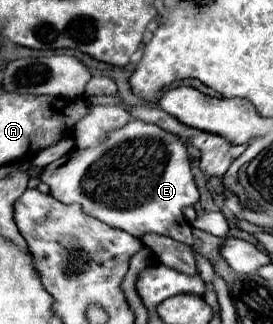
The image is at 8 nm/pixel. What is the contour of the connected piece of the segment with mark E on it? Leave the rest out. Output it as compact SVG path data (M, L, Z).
M131 120L125 128L109 132L109 136L93 148L73 148L43 168L41 182L51 186L51 196L59 202L79 204L89 216L125 230L135 238L159 234L183 244L193 244L191 226L181 210L199 200L187 148L175 134L161 130L157 124Z

